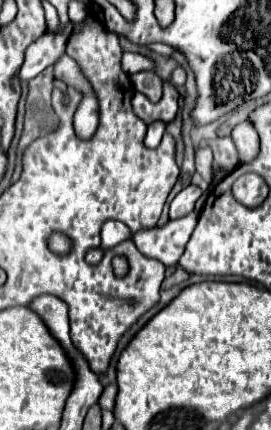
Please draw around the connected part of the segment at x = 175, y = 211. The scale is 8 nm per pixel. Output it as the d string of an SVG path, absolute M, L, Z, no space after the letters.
M186 186L170 204L170 218L182 218L186 214L190 214L196 206L196 202L200 200L202 190L198 186Z

